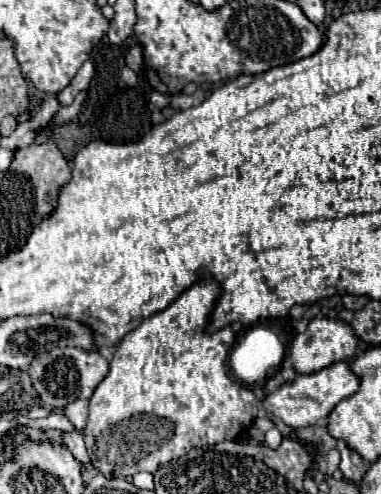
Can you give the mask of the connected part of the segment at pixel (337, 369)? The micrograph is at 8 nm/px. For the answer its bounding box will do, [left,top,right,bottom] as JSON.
[263,362,359,428]

